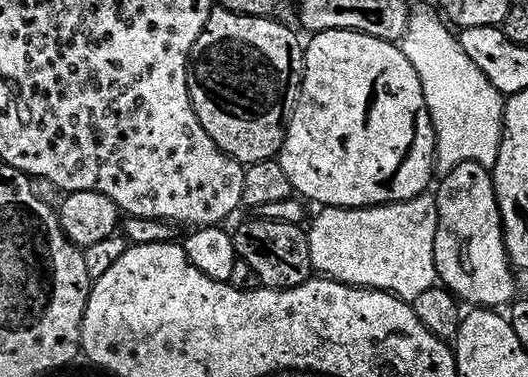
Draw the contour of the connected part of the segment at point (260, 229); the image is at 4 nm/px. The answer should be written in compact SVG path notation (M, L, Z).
M251 218L251 223L242 223L238 228L233 228L234 247L238 250L239 260L246 263L258 274L257 281L263 288L288 290L304 285L312 277L314 266L310 256L310 236L299 224L282 223L279 219Z

